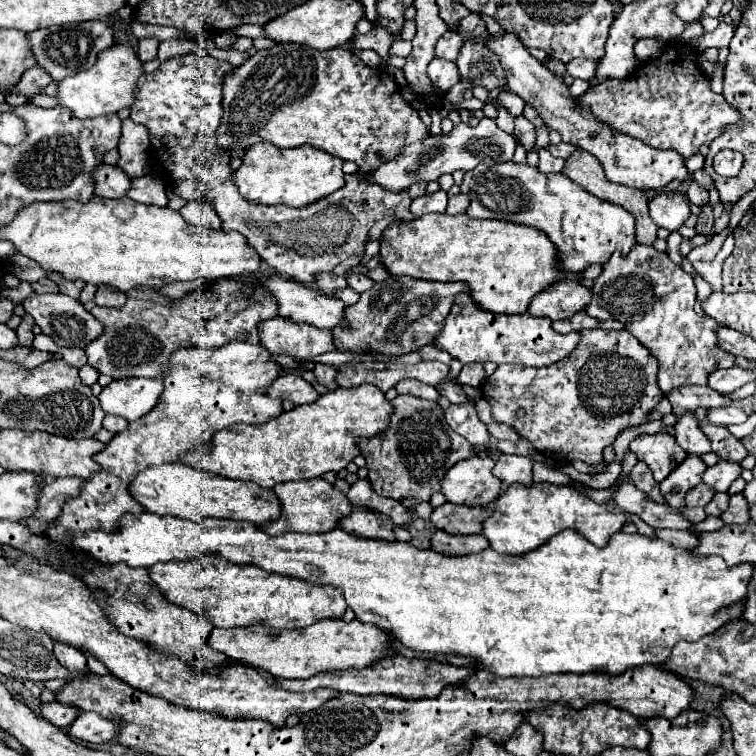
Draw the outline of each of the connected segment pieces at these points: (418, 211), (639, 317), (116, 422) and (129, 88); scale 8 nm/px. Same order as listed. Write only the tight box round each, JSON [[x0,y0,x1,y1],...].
[[411,190,449,218],[585,244,735,394],[103,414,129,434],[57,44,143,118]]

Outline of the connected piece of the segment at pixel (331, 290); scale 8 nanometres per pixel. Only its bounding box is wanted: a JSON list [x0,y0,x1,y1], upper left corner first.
[317,274,347,294]

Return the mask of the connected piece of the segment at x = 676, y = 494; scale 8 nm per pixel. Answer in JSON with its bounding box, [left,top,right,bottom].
[659,454,705,508]

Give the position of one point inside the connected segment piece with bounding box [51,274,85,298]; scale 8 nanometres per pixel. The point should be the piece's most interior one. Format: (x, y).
(72, 288)

